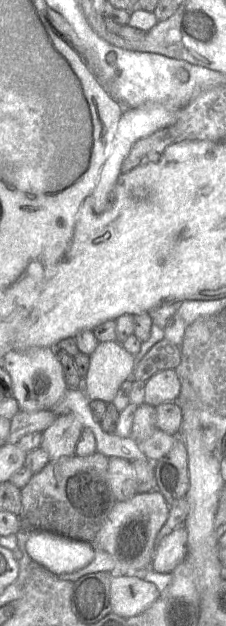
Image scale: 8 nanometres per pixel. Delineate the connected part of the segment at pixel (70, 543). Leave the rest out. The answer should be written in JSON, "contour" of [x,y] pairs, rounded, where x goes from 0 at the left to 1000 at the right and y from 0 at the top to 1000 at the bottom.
{"contour":[[[124,848],[111,877],[150,898],[239,917],[341,912],[420,888],[407,867],[327,864],[204,848]]]}

